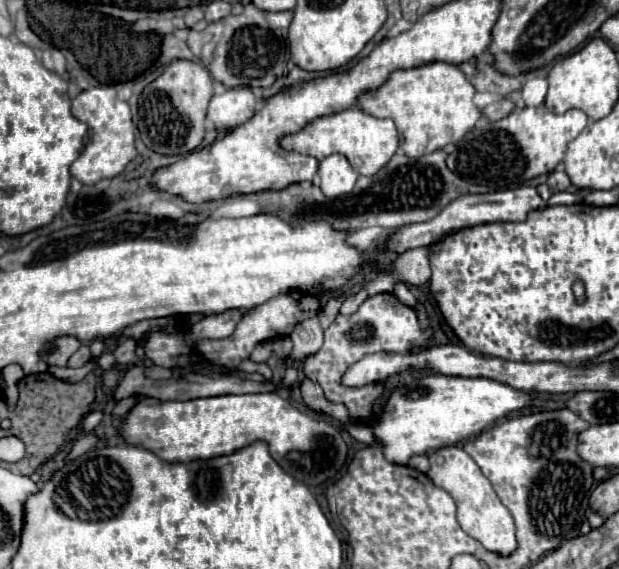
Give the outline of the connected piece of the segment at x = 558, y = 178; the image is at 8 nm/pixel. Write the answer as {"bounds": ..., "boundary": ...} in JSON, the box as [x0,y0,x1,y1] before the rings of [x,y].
{"bounds":[546,165,570,193],"boundary":[[[560,165],[558,169],[554,169],[554,171],[548,175],[546,185],[550,187],[550,191],[552,191],[552,193],[554,193],[554,191],[566,191],[566,189],[570,187],[570,179],[568,179],[568,175],[564,173],[562,165]]]}

